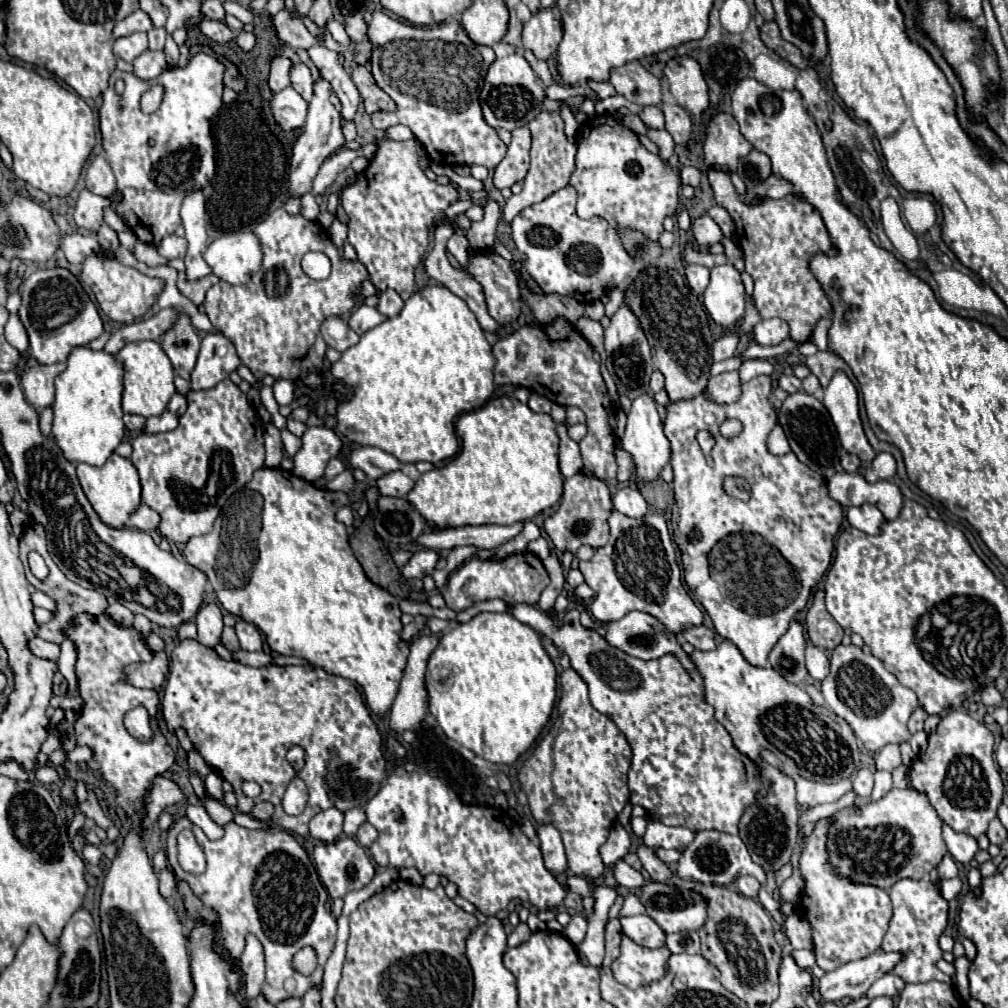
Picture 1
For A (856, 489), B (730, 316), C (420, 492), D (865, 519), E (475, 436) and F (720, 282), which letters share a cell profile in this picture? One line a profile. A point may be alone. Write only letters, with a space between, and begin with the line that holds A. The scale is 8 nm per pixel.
A
B F
C E
D

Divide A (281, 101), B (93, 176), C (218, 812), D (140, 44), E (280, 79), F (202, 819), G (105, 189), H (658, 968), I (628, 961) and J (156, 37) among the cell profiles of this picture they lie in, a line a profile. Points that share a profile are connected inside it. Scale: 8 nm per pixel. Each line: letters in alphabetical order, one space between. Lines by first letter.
A
B G
C
D
E
F
H I
J

